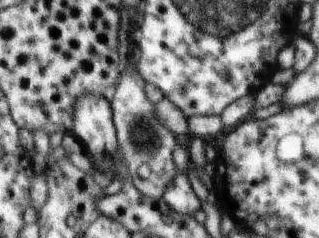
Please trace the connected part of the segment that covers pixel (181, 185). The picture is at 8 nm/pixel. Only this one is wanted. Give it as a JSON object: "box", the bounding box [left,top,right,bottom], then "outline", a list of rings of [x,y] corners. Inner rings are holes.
{"box":[164,173,202,218],"outline":[[[178,173],[178,178],[174,178],[172,184],[166,189],[164,199],[174,212],[178,212],[182,216],[192,218],[196,213],[202,211],[201,200],[192,190],[186,173]]]}

